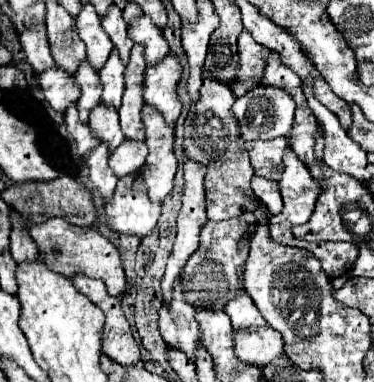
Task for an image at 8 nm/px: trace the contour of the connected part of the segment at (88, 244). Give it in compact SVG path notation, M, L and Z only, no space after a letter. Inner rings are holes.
M54 217L40 225L32 225L30 235L38 245L42 259L46 261L46 265L52 271L56 271L68 279L72 279L78 273L86 275L86 277L102 279L112 297L120 297L126 293L126 275L124 275L124 269L120 263L118 249L108 239L104 239L96 229L82 229L82 227L76 227L76 225L60 219L60 217ZM54 245L60 247L58 255L54 255L54 251L52 251Z

